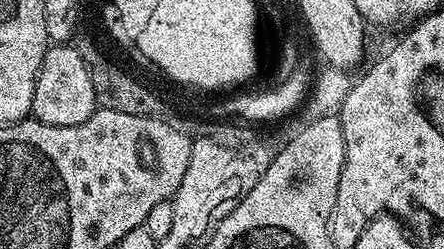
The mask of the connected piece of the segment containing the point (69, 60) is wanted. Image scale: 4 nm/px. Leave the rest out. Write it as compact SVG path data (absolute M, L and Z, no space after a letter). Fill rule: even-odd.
M71 44L48 45L35 81L31 105L34 121L54 126L76 126L89 120L89 116L95 113L96 109L91 73L78 49Z

